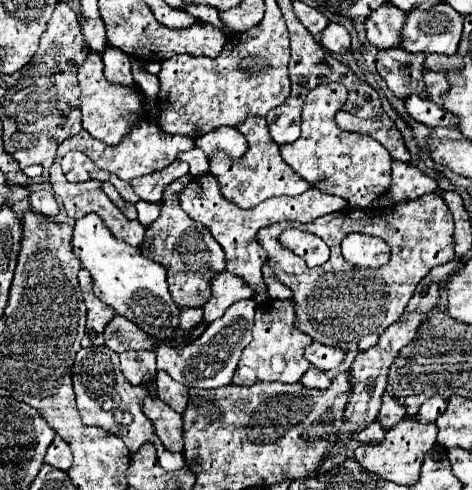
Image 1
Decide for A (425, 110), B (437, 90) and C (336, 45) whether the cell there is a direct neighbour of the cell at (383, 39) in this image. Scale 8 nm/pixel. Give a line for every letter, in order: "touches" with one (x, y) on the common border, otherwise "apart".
A: apart
B: apart
C: apart

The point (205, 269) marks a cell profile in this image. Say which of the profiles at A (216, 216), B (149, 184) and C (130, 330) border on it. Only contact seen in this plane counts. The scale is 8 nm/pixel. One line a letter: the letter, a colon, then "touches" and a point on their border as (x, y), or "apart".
A: touches (201, 224)
B: touches (172, 182)
C: apart

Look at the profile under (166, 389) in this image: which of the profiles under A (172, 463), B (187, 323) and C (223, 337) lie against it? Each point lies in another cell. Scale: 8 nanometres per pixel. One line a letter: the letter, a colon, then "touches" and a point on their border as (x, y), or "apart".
A: touches (155, 388)
B: apart
C: touches (173, 378)

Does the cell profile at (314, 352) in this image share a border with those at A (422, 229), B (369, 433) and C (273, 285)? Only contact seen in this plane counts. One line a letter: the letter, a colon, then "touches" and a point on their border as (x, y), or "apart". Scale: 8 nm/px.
A: touches (329, 346)
B: apart
C: apart

